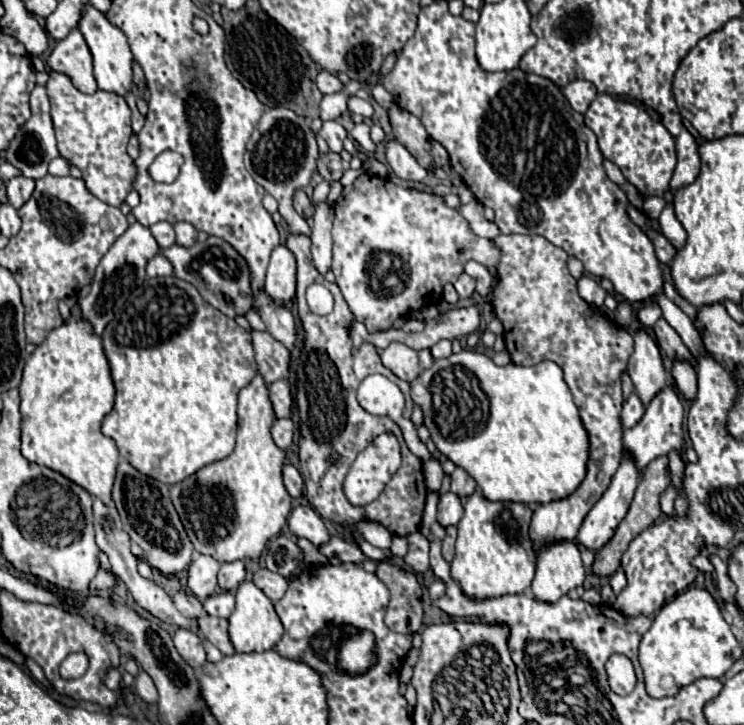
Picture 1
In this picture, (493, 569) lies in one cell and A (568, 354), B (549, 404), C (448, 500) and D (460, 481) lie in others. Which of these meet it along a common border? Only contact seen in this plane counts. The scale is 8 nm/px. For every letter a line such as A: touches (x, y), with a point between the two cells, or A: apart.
A: touches (529, 531)
B: touches (502, 501)
C: touches (462, 514)
D: touches (469, 495)

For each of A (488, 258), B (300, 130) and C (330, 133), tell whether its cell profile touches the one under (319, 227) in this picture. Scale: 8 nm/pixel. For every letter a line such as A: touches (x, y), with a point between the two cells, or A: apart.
A: touches (331, 235)
B: touches (311, 229)
C: apart

